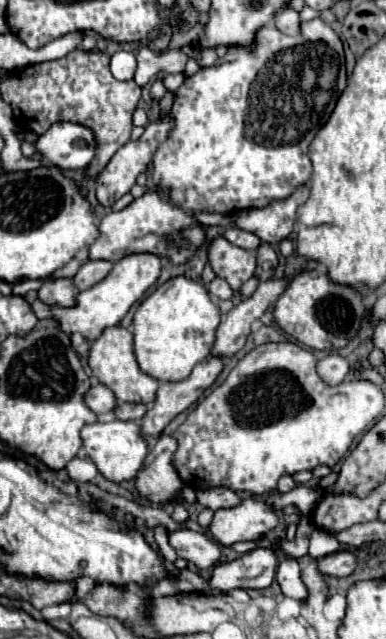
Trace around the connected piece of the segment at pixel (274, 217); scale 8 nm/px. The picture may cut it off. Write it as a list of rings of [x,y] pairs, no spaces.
[[[300,186],[290,198],[272,202],[262,210],[252,208],[252,210],[236,212],[232,220],[240,230],[256,234],[262,242],[278,244],[284,238],[288,238],[288,234],[292,232],[296,222],[296,210],[306,200],[308,200],[308,188]]]

